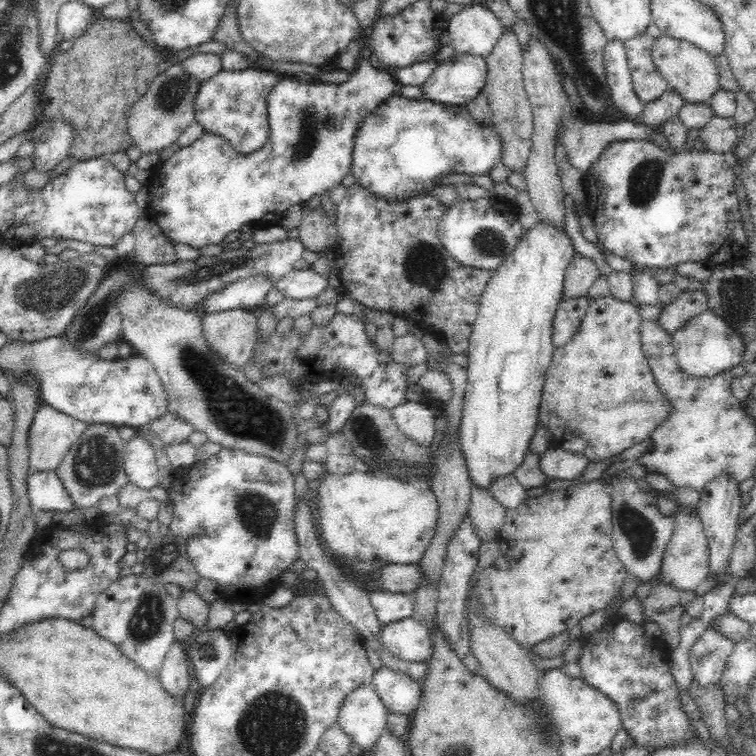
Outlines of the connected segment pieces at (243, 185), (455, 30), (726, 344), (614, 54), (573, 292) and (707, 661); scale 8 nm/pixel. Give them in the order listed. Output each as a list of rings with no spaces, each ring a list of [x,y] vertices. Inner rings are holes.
[[[358,57],[355,67],[350,71],[350,75],[346,82],[339,84],[336,83],[322,83],[322,82],[300,82],[296,78],[282,78],[272,87],[271,93],[267,99],[267,112],[268,122],[270,127],[270,136],[258,150],[248,154],[242,154],[236,151],[234,147],[222,136],[204,132],[196,141],[192,142],[189,146],[180,147],[176,150],[170,158],[165,161],[159,162],[158,165],[149,171],[149,177],[146,181],[146,188],[151,196],[150,201],[150,217],[160,227],[160,230],[164,233],[166,238],[170,239],[173,244],[186,244],[192,246],[192,248],[204,248],[204,246],[210,246],[210,244],[220,244],[223,242],[224,237],[234,230],[240,230],[244,224],[249,224],[255,220],[262,220],[268,222],[268,220],[274,220],[276,217],[280,217],[284,214],[290,206],[299,204],[300,202],[307,202],[314,195],[321,195],[325,190],[331,191],[341,184],[342,179],[351,172],[352,166],[352,147],[353,138],[356,130],[358,130],[359,124],[362,119],[365,119],[370,113],[374,112],[376,108],[379,108],[380,104],[386,102],[386,98],[396,94],[396,88],[398,88],[398,82],[393,77],[392,71],[378,69],[364,57]]]
[[[482,2],[466,5],[448,18],[445,27],[453,52],[486,58],[502,34],[498,17]]]
[[[709,309],[690,318],[671,338],[678,367],[690,377],[712,377],[730,371],[744,361],[746,343],[743,337],[724,318]]]
[[[608,40],[603,57],[612,106],[622,112],[624,118],[639,122],[645,105],[634,93],[623,41]]]
[[[576,252],[566,270],[562,300],[586,295],[598,275],[600,271],[594,260]]]
[[[708,626],[690,648],[688,657],[690,657],[692,678],[704,687],[718,683],[734,645],[733,640]]]

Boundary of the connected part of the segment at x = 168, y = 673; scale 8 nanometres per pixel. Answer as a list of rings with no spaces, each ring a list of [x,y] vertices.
[[[175,640],[170,645],[163,658],[158,677],[166,692],[184,699],[185,693],[189,690],[190,674],[188,674],[188,664],[182,643]]]

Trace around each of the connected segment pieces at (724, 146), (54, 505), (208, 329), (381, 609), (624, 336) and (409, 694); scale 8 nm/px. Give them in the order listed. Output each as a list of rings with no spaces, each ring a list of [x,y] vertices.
[[[714,115],[701,129],[699,139],[705,144],[708,151],[732,151],[738,144],[736,135],[736,119],[722,118]]]
[[[28,470],[28,497],[38,510],[74,510],[74,501],[56,471]]]
[[[235,309],[202,315],[202,333],[208,347],[226,365],[244,368],[258,338],[257,310]]]
[[[372,591],[369,593],[369,599],[378,617],[378,623],[387,624],[412,617],[412,598],[403,592]]]
[[[612,294],[589,300],[588,313],[585,315],[582,323],[580,323],[578,331],[564,347],[554,350],[553,359],[551,360],[552,362],[545,377],[538,424],[544,425],[552,433],[550,441],[551,447],[564,448],[569,452],[580,453],[586,455],[588,462],[596,462],[597,460],[603,460],[618,455],[633,445],[648,439],[652,435],[652,432],[660,426],[660,422],[664,422],[664,420],[670,416],[672,403],[668,401],[668,397],[666,397],[666,395],[660,391],[660,387],[657,386],[651,367],[643,353],[640,337],[640,323],[642,323],[642,320],[639,316],[637,305],[632,300],[622,301]]]
[[[382,666],[373,674],[374,688],[389,713],[409,715],[418,706],[422,681]]]

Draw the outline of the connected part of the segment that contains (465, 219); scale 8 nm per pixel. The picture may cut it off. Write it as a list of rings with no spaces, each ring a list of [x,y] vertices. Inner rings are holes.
[[[496,196],[476,200],[460,198],[447,205],[438,223],[439,239],[454,260],[463,267],[472,266],[490,271],[498,268],[501,260],[514,250],[523,232],[516,201]]]

